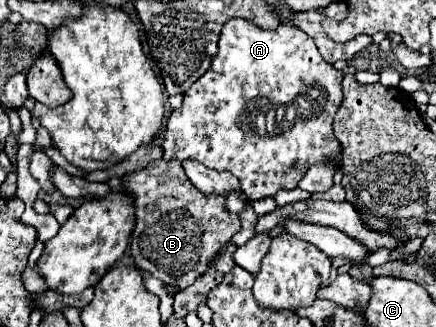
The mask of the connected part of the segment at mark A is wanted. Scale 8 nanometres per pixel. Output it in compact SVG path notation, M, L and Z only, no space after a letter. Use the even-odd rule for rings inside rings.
M231 19L223 25L221 31L221 39L219 39L219 51L211 61L211 67L207 69L207 73L203 77L199 77L189 91L183 95L183 105L179 109L175 109L165 125L165 137L163 137L163 159L177 159L183 161L187 157L203 163L209 169L215 171L229 171L231 175L235 175L241 183L241 191L247 195L249 201L255 199L263 199L263 197L273 197L277 191L281 189L295 189L297 183L303 179L303 175L307 173L307 169L315 163L325 163L327 159L339 159L341 155L341 147L339 141L333 135L333 117L343 101L343 91L341 91L341 79L343 79L343 71L333 69L331 63L327 63L321 53L317 51L313 39L299 31L299 27L295 25L287 25L281 23L277 29L261 29L257 25L253 25L251 21L241 21L241 19Z

